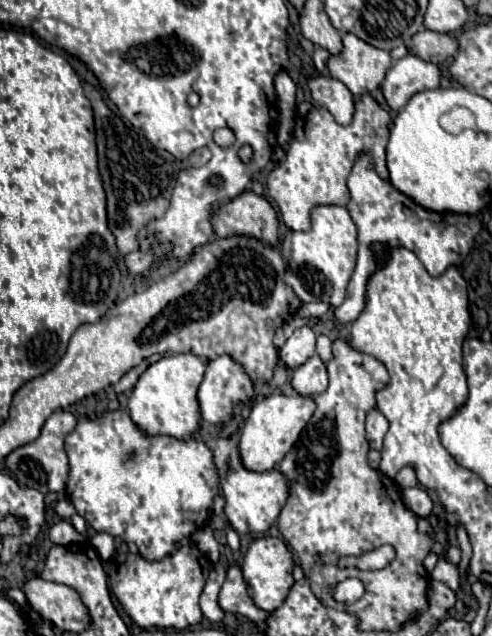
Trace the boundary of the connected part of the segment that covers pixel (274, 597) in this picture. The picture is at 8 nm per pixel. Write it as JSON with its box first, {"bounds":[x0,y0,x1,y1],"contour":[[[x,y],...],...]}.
{"bounds":[242,535,294,613],"contour":[[[266,535],[266,537],[256,539],[244,557],[242,571],[244,571],[244,579],[248,581],[248,591],[250,591],[252,601],[268,613],[276,611],[286,601],[286,595],[288,595],[290,587],[294,585],[294,577],[292,577],[294,559],[292,559],[292,553],[288,551],[288,547],[284,545],[284,541],[278,537]]]}

